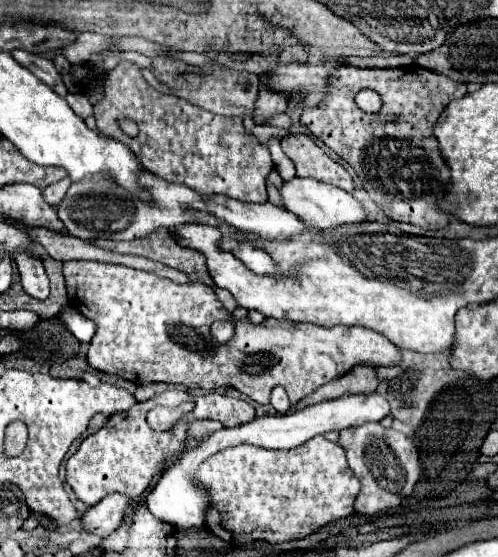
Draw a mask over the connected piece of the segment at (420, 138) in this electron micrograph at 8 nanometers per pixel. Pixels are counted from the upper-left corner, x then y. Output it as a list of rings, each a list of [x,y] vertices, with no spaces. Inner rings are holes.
[[[410,64],[404,68],[390,68],[390,70],[388,68],[362,70],[354,66],[342,66],[336,80],[332,80],[332,96],[328,96],[328,100],[322,100],[314,108],[306,108],[300,122],[356,170],[356,174],[364,184],[364,190],[390,220],[410,222],[424,230],[440,230],[446,228],[446,212],[438,208],[438,202],[442,200],[446,184],[450,180],[450,170],[440,156],[438,140],[432,134],[432,126],[438,120],[440,112],[448,106],[448,102],[462,96],[466,96],[466,84],[454,82],[448,76],[436,72],[428,72],[418,64]],[[364,88],[376,90],[380,94],[382,98],[380,112],[366,114],[356,106],[354,96]]]

